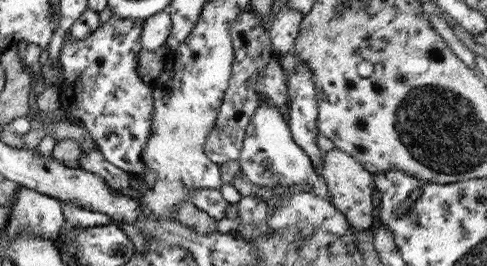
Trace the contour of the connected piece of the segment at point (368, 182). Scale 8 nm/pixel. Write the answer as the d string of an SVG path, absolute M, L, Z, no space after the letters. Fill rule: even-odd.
M332 148L323 155L319 174L324 178L324 184L330 194L330 204L344 216L351 226L357 230L371 228L372 220L372 192L374 180L372 173L364 170L352 156L342 152L340 148Z

